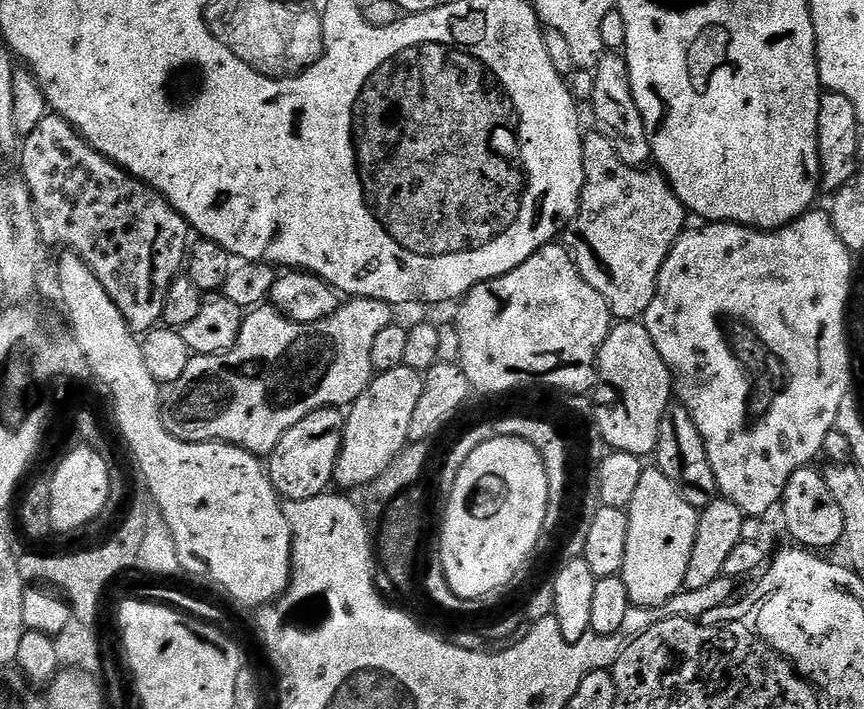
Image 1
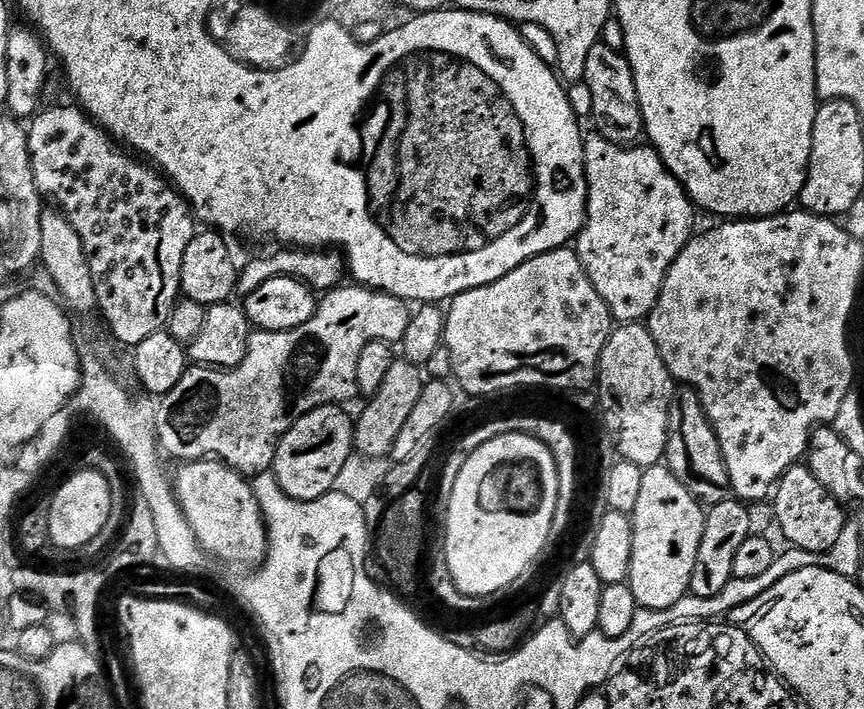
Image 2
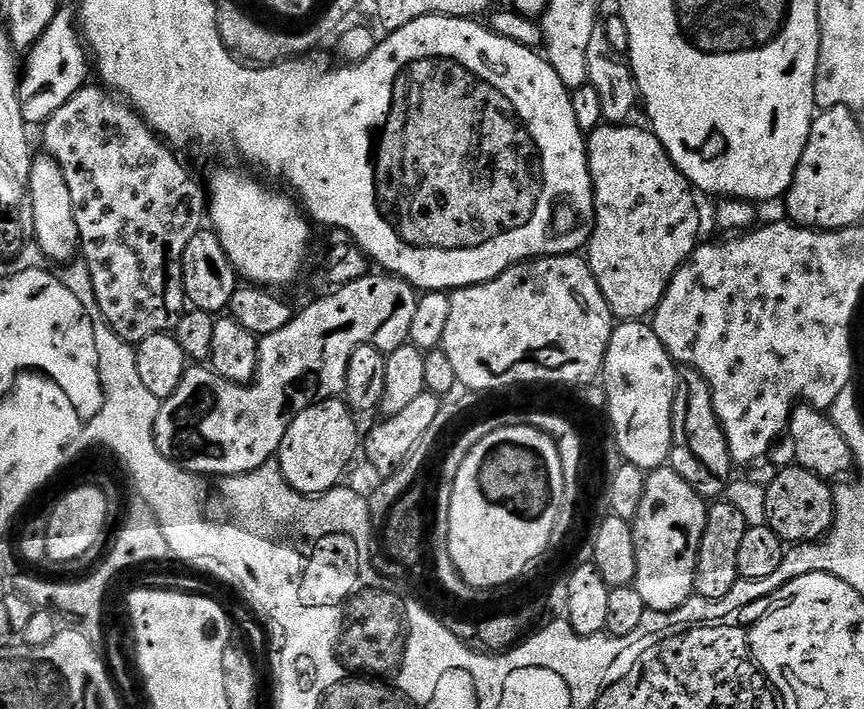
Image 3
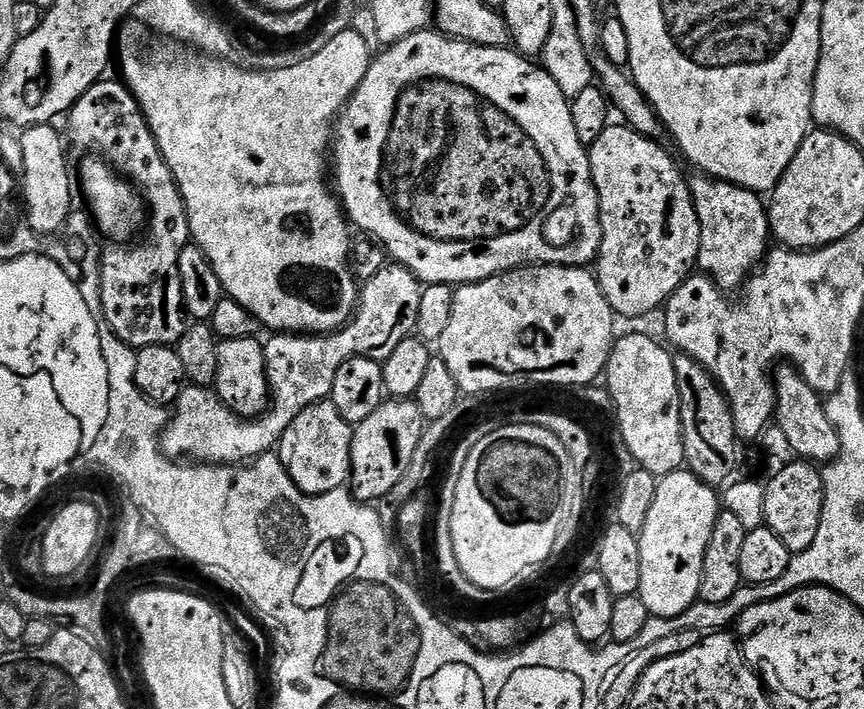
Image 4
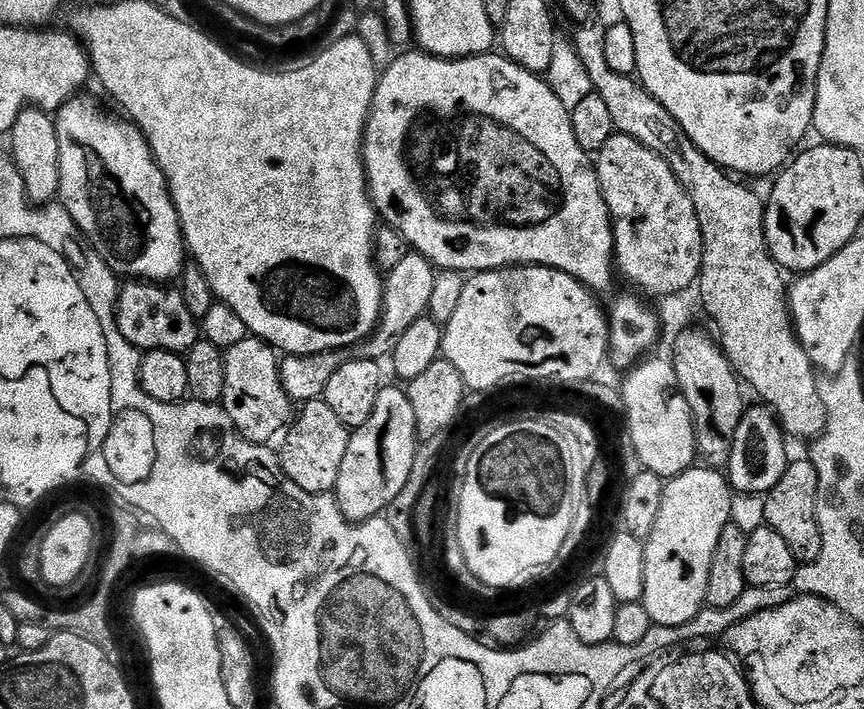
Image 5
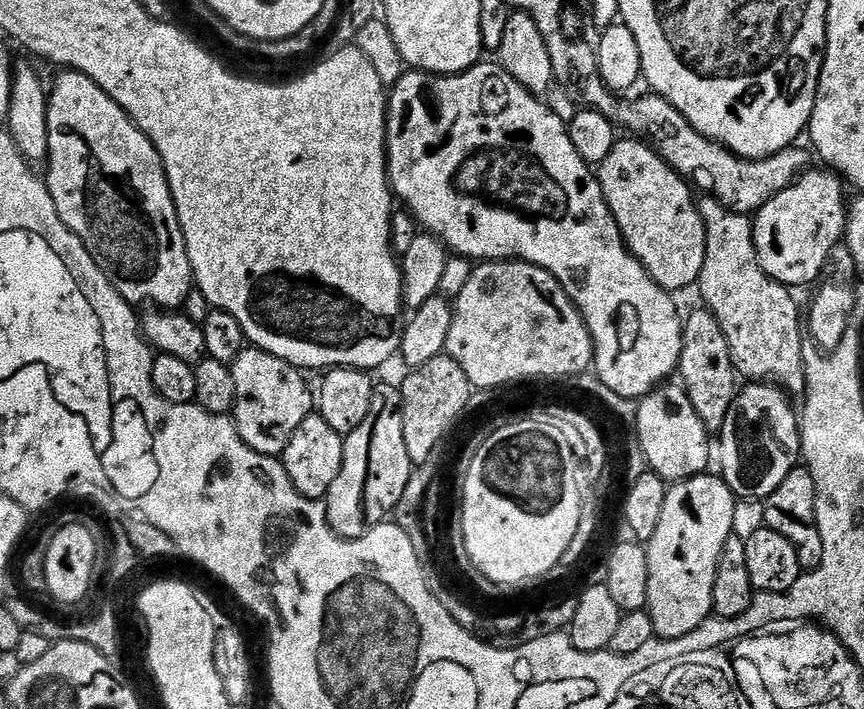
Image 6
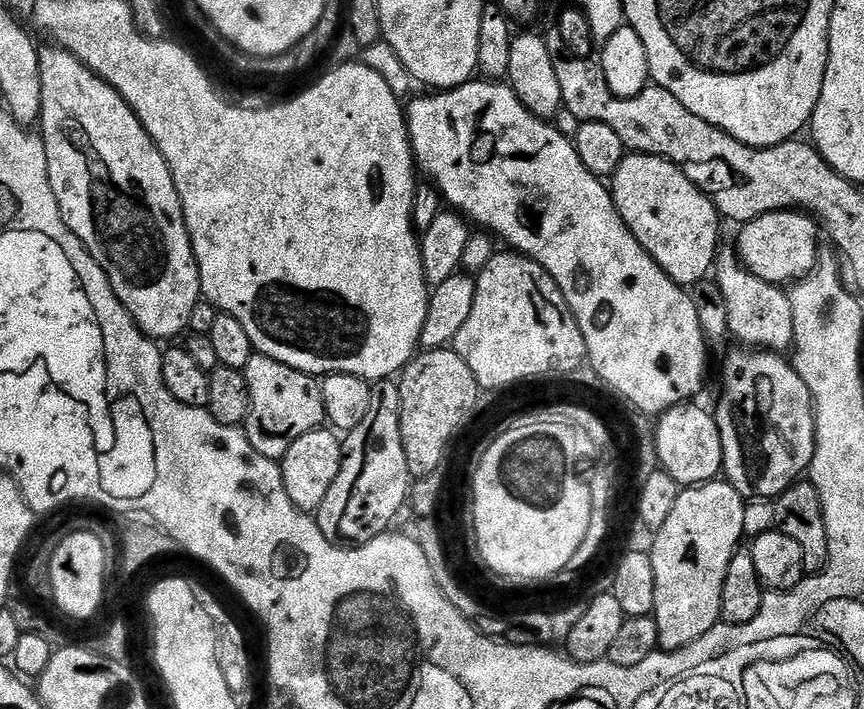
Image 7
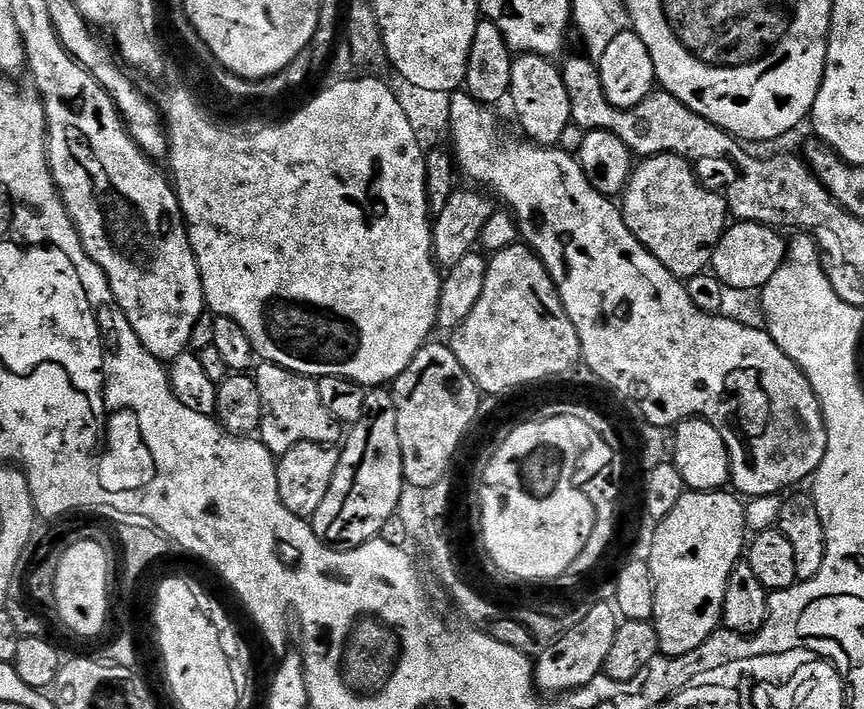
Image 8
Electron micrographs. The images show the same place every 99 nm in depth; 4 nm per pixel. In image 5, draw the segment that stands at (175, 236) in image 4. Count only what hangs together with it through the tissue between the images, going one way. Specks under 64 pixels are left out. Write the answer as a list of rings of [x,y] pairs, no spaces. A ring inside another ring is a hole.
[[[134,280],[125,283],[116,298],[116,325],[122,338],[141,353],[166,350],[187,354],[202,336],[198,320],[186,308],[181,289],[160,282]]]

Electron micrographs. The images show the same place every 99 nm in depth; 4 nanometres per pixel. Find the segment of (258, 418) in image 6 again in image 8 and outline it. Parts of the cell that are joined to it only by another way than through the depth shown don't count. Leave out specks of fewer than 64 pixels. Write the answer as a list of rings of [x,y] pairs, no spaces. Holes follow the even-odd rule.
[[[260,362],[255,365],[254,379],[258,386],[258,398],[262,398],[258,439],[273,456],[278,458],[299,444],[332,446],[337,443],[336,439],[341,439],[342,425],[333,418],[330,410],[326,410],[326,406],[322,406],[320,385],[313,377],[291,372],[277,364]]]

